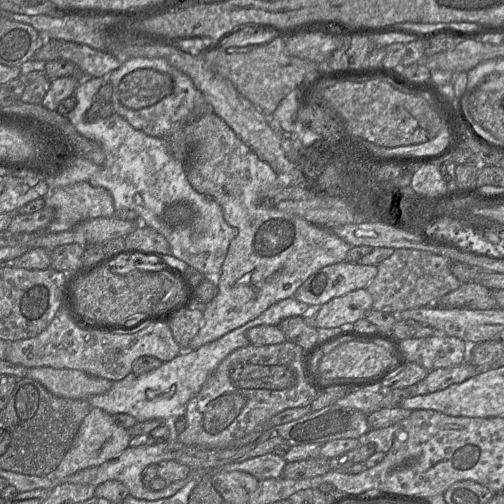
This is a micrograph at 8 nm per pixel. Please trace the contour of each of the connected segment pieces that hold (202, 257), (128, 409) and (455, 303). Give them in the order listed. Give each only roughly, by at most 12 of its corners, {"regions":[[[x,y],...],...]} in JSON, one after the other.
{"regions":[[[110,73],[66,115],[105,154],[88,182],[137,212],[174,257],[217,285],[238,230],[193,189],[164,138],[86,112]],[[283,299],[219,339],[182,350],[150,372],[87,398],[109,415],[175,422],[221,361],[247,331],[301,316]],[[474,282],[439,298],[437,306],[498,307],[493,291]]]}

